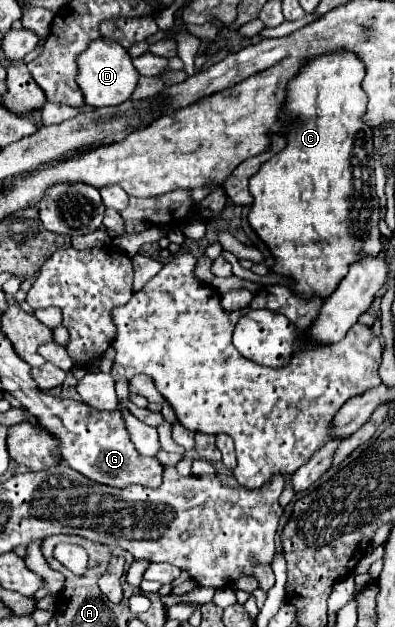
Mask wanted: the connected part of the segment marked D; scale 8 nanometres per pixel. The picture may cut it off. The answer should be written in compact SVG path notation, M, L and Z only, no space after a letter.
M98 38L88 48L76 56L78 64L78 74L76 74L76 84L80 86L84 94L84 102L96 108L102 106L116 106L128 100L138 84L138 72L132 66L132 58L128 56L126 48L122 48L114 40L104 40Z

